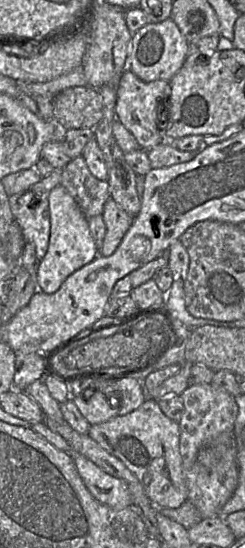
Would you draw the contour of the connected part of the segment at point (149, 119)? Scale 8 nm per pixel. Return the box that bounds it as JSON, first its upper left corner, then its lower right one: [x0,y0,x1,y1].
[117,69,176,151]

